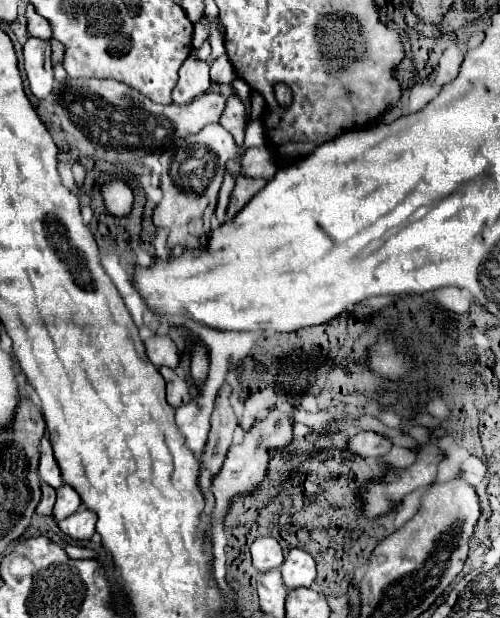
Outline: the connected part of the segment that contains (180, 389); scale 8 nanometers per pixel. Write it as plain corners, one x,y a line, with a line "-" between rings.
159,368
159,372
163,374
163,378
165,378
165,382
167,382
167,402
169,402
173,408
177,408
177,406
187,404
187,402
193,400
187,382
185,382
183,378
179,378
179,376
175,374
175,370
171,370
171,368

